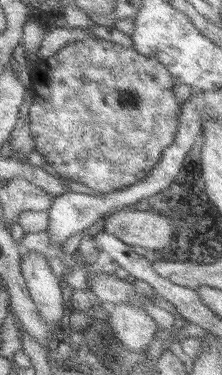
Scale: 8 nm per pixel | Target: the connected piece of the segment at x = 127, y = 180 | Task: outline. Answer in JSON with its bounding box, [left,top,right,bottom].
[28,39,180,193]

